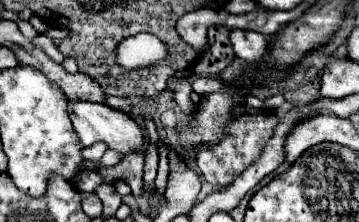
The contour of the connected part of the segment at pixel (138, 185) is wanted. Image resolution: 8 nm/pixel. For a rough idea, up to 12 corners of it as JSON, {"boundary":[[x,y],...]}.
{"boundary":[[132,154],[112,168],[106,180],[124,180],[136,196],[144,196],[144,156]]}

